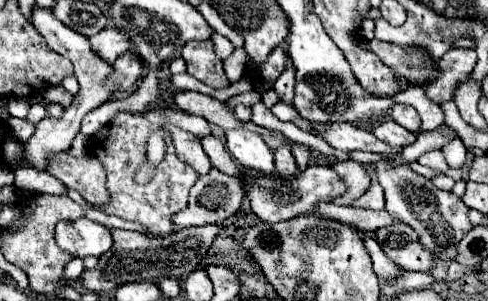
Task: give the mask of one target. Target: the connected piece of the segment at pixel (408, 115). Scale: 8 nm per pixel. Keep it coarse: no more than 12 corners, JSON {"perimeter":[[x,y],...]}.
{"perimeter":[[394,104],[390,116],[410,130],[420,130],[420,116],[408,104]]}

